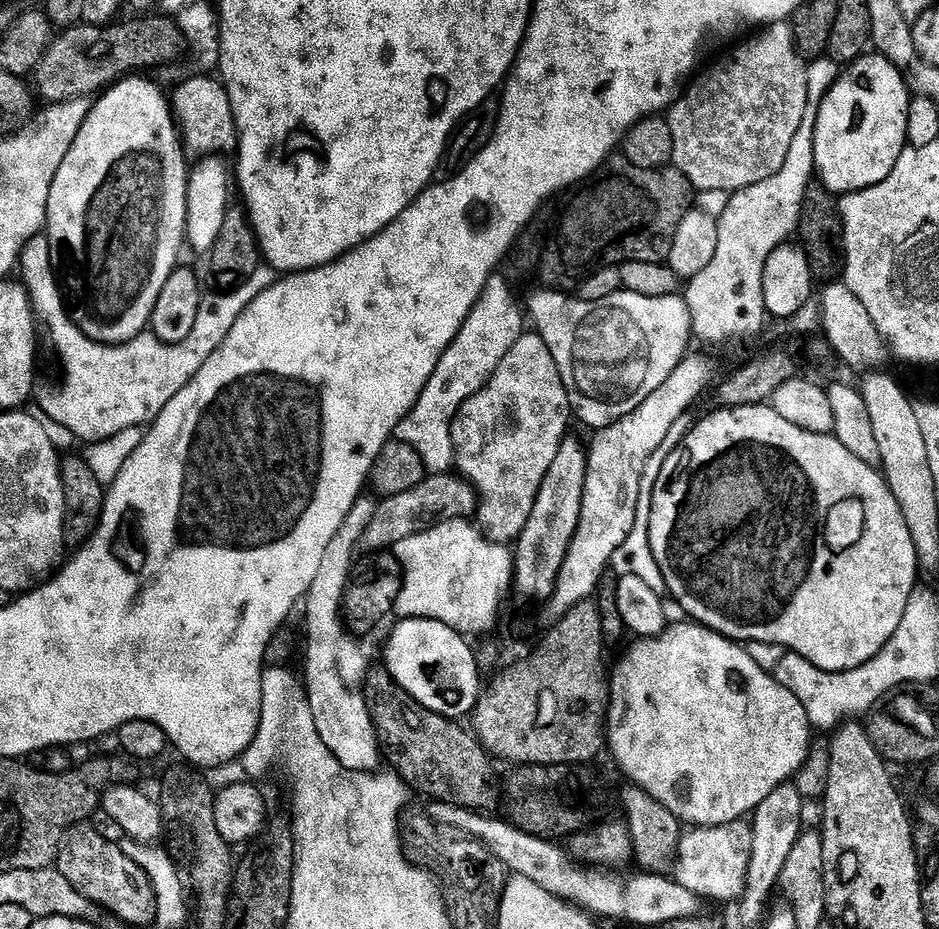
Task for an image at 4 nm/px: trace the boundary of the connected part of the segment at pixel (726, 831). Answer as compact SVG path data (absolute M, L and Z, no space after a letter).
M744 818L739 820L729 820L724 825L691 827L685 831L684 840L688 840L688 844L684 844L681 849L680 861L674 866L674 879L684 888L688 888L696 897L718 902L739 901L745 890L747 882L747 872L749 868L749 860L751 858L751 850L753 844L753 825Z

